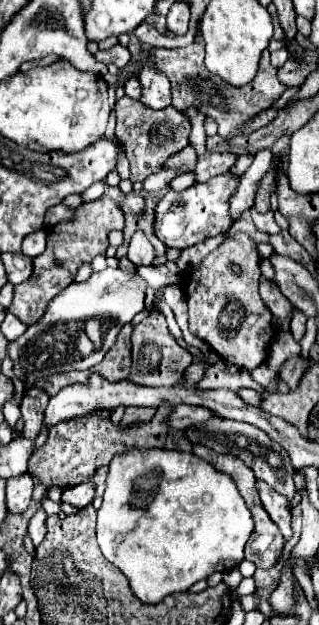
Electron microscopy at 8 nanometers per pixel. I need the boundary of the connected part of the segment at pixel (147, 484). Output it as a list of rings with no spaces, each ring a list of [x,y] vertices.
[[[131,449],[123,455],[117,455],[111,465],[109,465],[109,475],[107,475],[107,489],[103,495],[103,505],[97,511],[97,543],[103,551],[103,557],[113,563],[127,579],[129,579],[129,587],[133,591],[133,595],[145,603],[145,605],[157,605],[161,603],[167,595],[171,593],[181,593],[187,591],[193,583],[207,579],[209,575],[213,575],[215,571],[229,571],[233,567],[237,567],[243,561],[243,547],[249,539],[253,531],[253,519],[249,509],[245,507],[245,501],[241,497],[241,493],[237,491],[233,479],[229,475],[223,475],[221,471],[217,471],[213,465],[205,463],[203,459],[195,457],[193,453],[179,453],[179,451],[167,451],[167,449]]]

